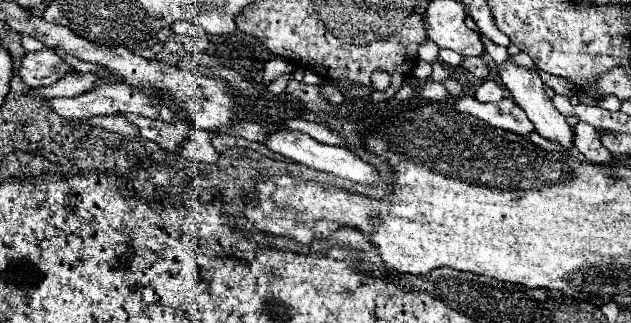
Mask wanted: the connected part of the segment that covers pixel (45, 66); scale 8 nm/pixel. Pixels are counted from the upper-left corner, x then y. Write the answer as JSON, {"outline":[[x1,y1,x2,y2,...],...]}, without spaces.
{"outline":[[43,49,37,53,25,53,19,77,27,87,47,87,59,81,67,71,71,71,71,67,53,49]]}

